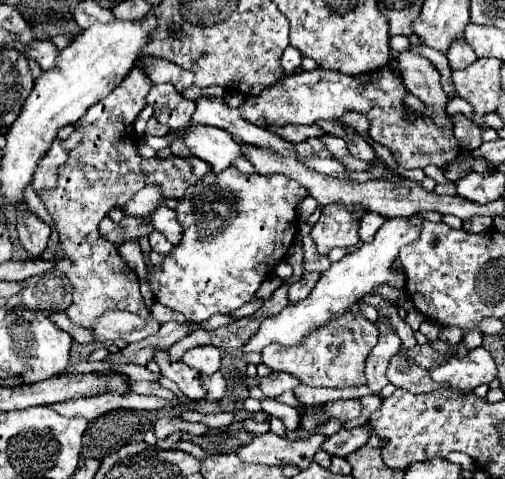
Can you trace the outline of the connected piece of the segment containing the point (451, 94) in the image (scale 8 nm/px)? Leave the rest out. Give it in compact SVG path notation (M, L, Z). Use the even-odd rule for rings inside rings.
M410 45L409 50L426 57L437 68L437 70L441 74L441 84L443 90L447 94L449 99L452 99L457 96L457 92L455 92L455 89L451 84L451 68L449 66L449 61L446 55L424 45L421 46Z

